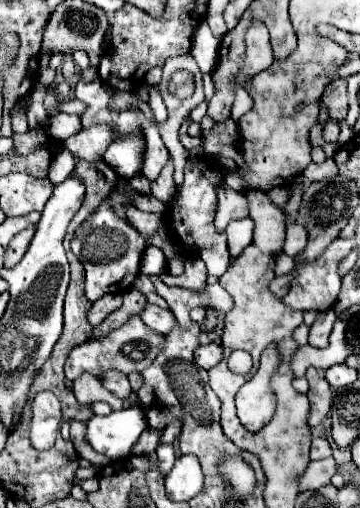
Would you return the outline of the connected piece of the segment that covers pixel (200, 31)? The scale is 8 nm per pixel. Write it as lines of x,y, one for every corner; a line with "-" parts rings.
200,23
196,27
196,35
192,37
192,51
190,55
196,59
202,73
212,73
218,65
218,45
220,41
210,33
208,23

